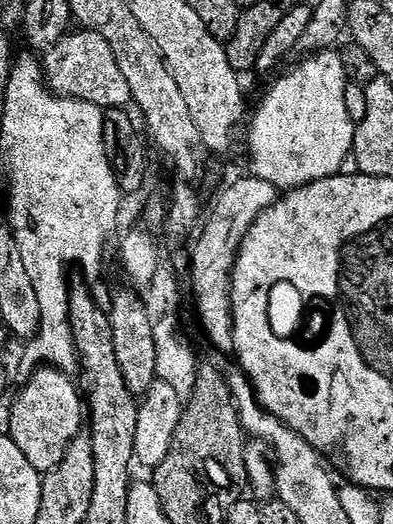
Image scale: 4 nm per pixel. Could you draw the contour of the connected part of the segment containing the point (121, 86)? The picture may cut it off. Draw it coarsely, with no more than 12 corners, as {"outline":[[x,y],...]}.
{"outline":[[75,29],[44,54],[64,98],[126,108],[132,88],[116,52]]}

